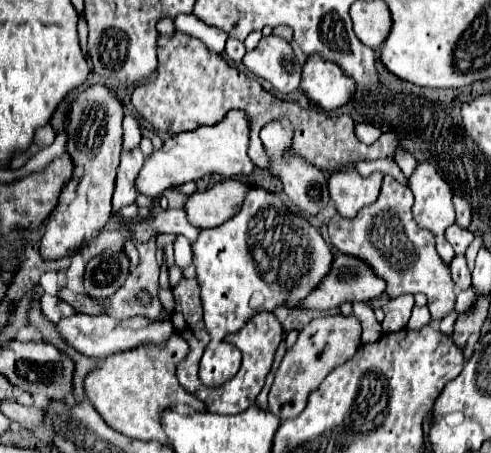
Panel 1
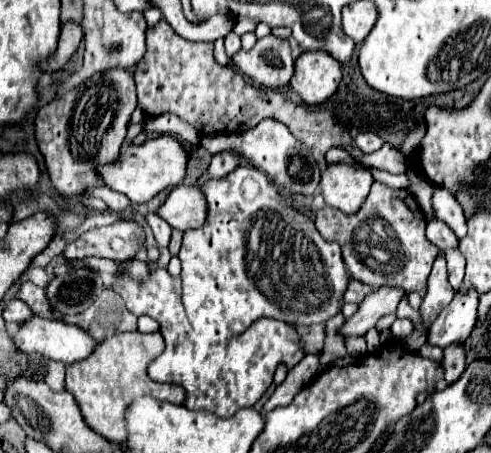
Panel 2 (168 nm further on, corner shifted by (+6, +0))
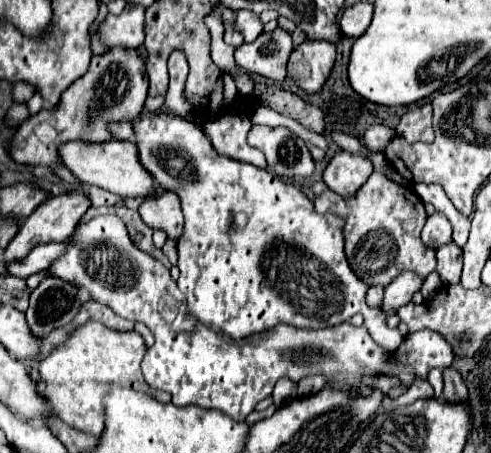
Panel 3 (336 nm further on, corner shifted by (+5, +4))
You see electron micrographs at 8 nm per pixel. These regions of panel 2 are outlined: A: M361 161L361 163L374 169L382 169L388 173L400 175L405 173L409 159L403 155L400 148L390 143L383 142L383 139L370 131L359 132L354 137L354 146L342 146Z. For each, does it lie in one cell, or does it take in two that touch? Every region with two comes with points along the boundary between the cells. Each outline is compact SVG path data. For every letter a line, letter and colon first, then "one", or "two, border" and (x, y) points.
A: two, border (384, 142), (370, 153), (363, 153), (353, 146)

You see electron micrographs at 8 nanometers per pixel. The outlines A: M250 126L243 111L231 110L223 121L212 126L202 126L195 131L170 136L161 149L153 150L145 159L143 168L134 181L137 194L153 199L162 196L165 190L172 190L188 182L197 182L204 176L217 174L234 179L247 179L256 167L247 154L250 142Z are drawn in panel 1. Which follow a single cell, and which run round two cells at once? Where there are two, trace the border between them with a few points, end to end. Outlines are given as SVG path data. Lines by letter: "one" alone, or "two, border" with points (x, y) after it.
A: one

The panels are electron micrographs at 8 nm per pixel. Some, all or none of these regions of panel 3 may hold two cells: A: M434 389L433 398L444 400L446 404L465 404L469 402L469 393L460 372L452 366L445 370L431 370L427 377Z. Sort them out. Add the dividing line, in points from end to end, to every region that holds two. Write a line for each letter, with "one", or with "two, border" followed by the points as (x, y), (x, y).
A: two, border (443, 370), (442, 384), (442, 398)

